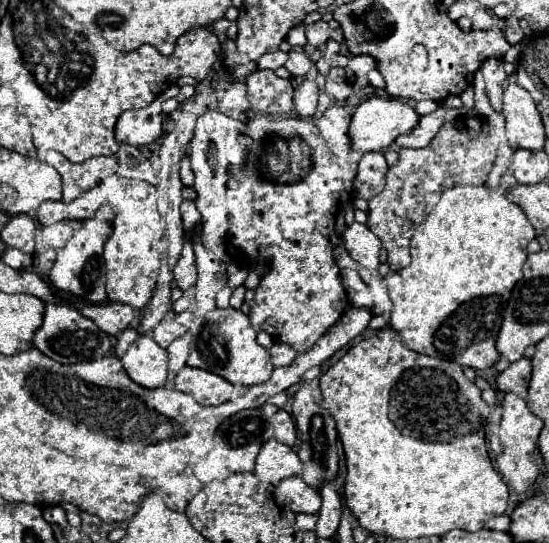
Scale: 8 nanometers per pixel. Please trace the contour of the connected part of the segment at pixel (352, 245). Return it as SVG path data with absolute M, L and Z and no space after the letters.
M355 221L353 225L345 229L343 239L345 239L345 249L349 251L351 259L355 259L359 265L363 265L369 271L377 269L381 241L369 231L367 225Z

